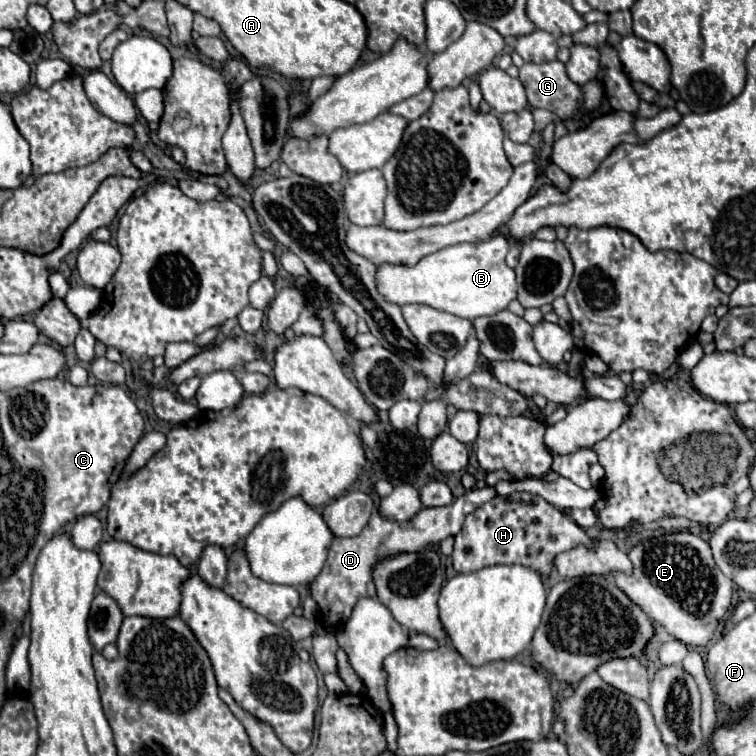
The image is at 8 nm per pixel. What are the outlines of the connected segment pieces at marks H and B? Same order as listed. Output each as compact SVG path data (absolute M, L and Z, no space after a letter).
M512 493L508 497L496 495L466 517L462 531L454 539L452 561L458 573L472 573L490 565L518 563L532 567L540 575L548 575L554 569L552 559L558 553L568 551L578 543L592 547L592 537L588 537L560 509L532 493Z
M496 235L484 243L444 247L436 255L420 259L416 267L378 267L380 293L392 303L424 303L472 321L482 315L496 315L516 299L516 275L504 261L508 247L506 237Z

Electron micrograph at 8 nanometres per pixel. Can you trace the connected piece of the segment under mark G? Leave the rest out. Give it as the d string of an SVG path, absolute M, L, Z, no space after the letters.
M560 61L524 63L520 67L520 81L530 107L548 109L562 121L574 117L582 105L582 89L570 81Z

